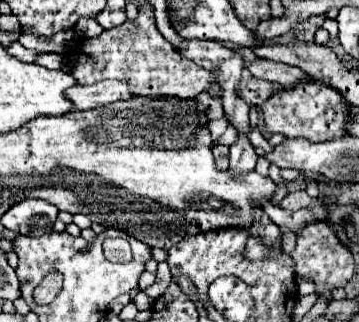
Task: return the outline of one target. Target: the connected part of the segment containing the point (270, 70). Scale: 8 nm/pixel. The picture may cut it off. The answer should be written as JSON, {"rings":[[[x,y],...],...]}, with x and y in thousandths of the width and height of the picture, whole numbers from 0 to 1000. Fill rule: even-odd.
{"rings":[[[733,180],[710,186],[705,199],[688,199],[688,217],[716,242],[772,255],[783,267],[822,267],[827,255],[855,242],[833,211],[816,211],[783,193],[760,193],[760,186],[733,186]]]}

